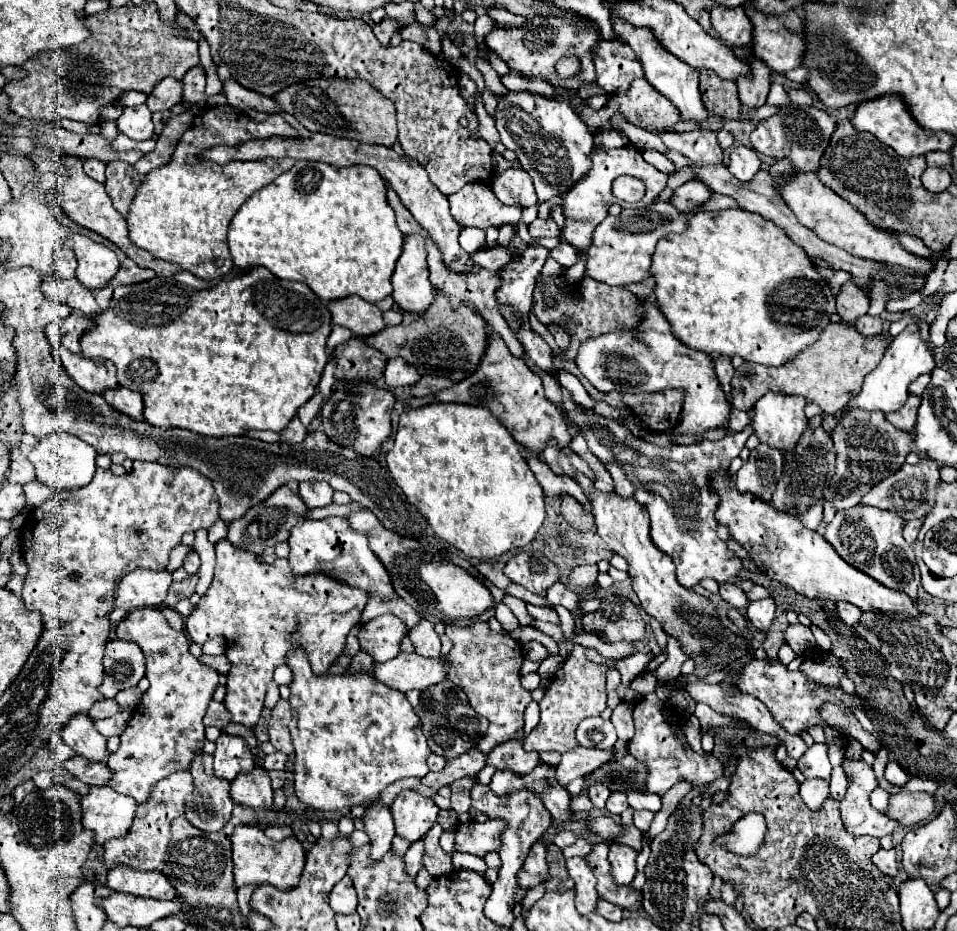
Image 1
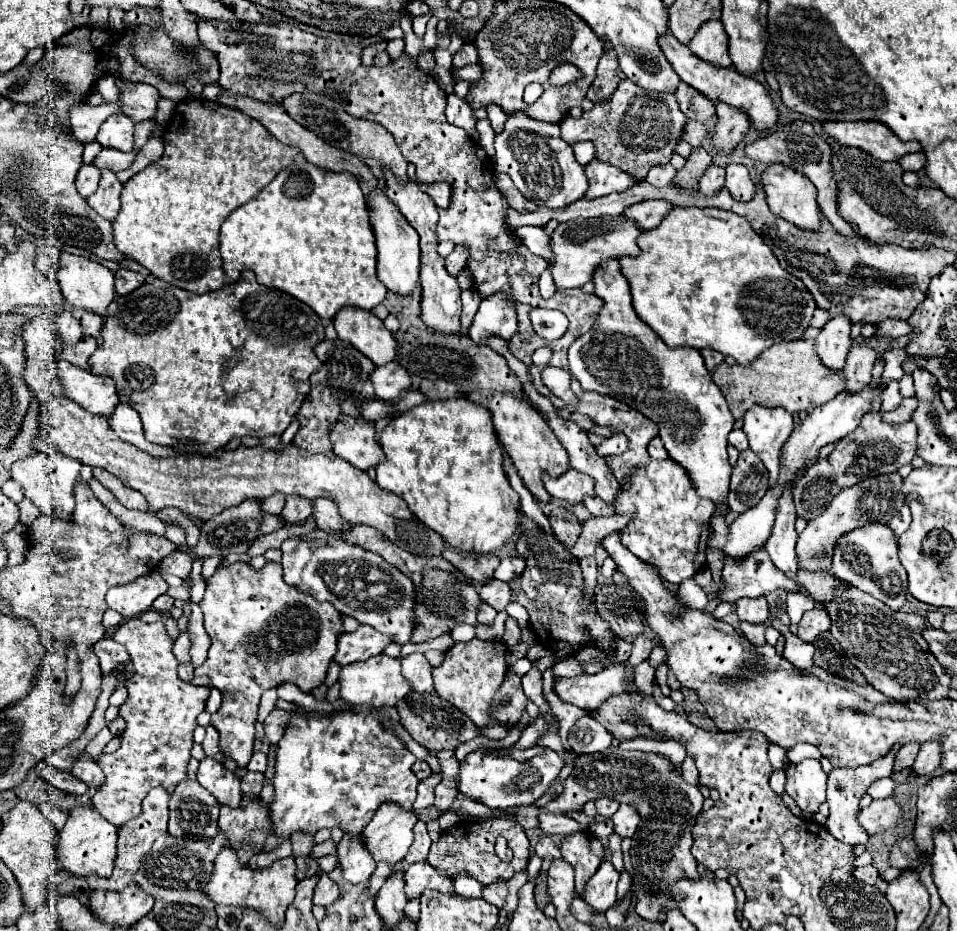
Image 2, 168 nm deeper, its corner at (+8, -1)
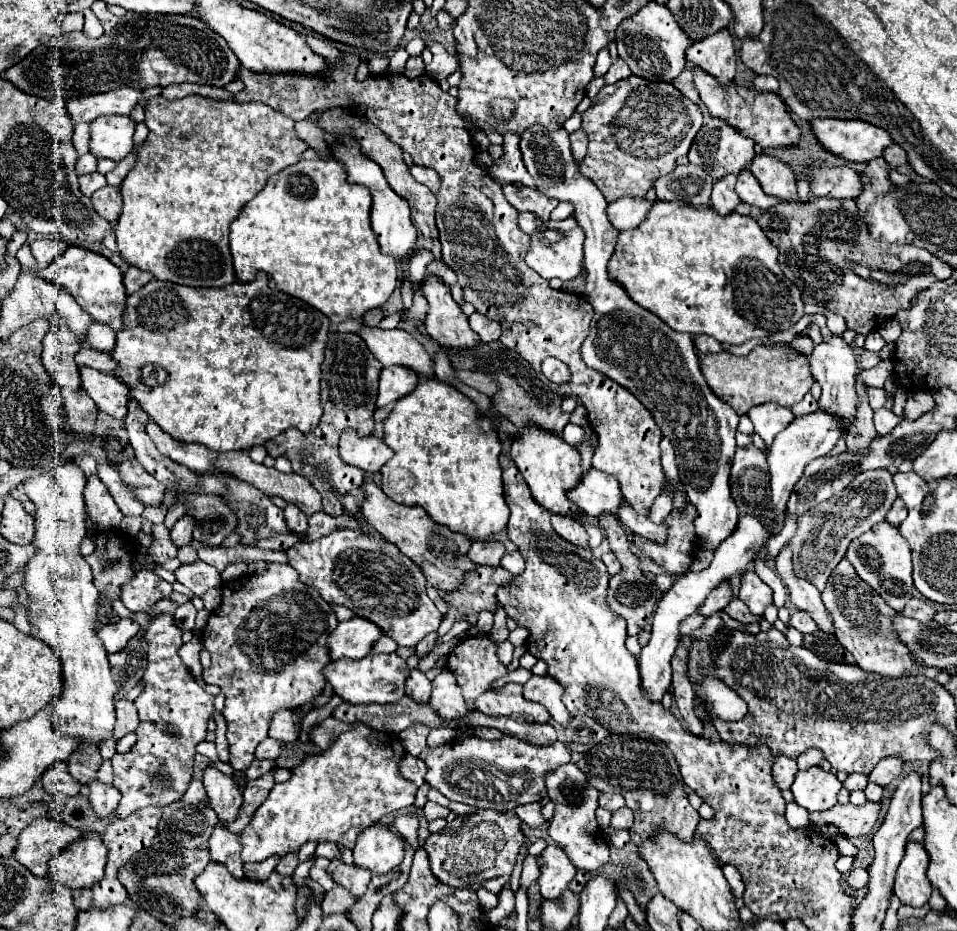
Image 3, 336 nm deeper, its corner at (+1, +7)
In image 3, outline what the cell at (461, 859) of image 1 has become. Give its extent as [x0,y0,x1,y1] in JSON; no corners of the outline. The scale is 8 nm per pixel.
[476,888,498,910]

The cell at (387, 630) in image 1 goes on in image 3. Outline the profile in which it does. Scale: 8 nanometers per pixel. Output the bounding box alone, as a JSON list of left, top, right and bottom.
[328,616,382,658]

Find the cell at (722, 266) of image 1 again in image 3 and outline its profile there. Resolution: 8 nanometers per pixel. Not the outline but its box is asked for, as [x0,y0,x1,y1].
[608,200,804,344]

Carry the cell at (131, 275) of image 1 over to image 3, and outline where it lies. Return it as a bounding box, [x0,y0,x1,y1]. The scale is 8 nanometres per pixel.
[124,266,152,294]

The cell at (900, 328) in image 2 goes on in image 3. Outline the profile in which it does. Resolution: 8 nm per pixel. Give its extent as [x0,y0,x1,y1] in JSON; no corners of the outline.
[878,318,900,342]

